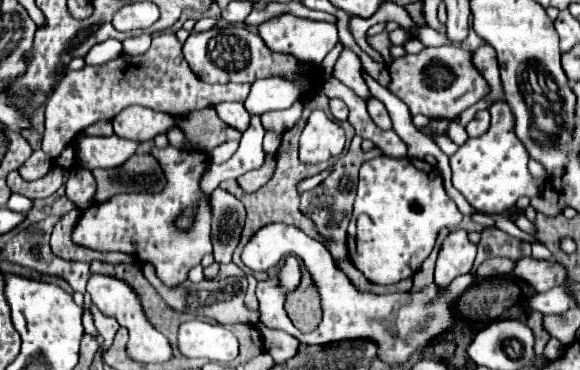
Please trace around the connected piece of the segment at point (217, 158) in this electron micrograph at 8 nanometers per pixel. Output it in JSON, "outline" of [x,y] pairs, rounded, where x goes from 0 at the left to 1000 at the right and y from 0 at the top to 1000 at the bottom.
{"outline":[[[391,381],[374,397],[371,397],[360,414],[360,430],[364,441],[381,443],[395,432],[400,419],[407,411],[412,384],[409,381]]]}

